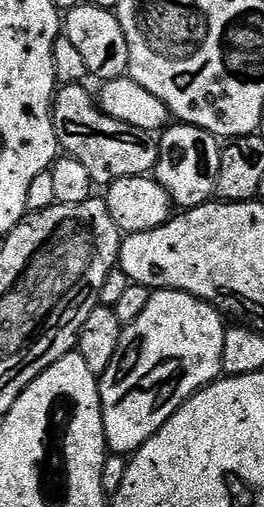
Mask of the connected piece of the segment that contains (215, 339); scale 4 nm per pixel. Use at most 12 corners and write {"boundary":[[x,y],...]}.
{"boundary":[[157,289],[99,377],[105,439],[134,454],[219,380],[211,303]]}

